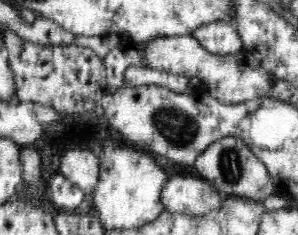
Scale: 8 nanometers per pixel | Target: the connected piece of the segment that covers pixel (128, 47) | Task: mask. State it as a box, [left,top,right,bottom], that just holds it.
[104,38,149,88]

